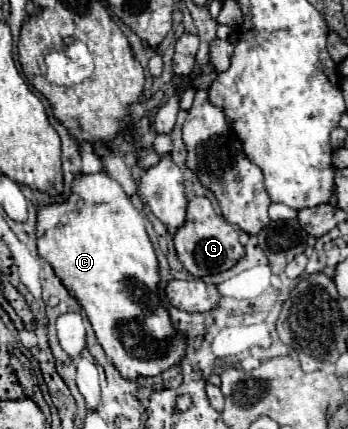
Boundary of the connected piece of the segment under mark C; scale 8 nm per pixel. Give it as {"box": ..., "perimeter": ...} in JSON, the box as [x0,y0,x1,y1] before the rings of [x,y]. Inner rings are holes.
{"box":[38,174,188,380],"perimeter":[[[108,174],[76,176],[72,196],[66,204],[52,204],[38,210],[38,254],[54,268],[66,290],[78,300],[90,320],[106,358],[116,366],[122,378],[136,380],[162,374],[178,364],[178,354],[184,354],[188,338],[178,332],[168,310],[158,298],[160,268],[154,246],[146,234],[144,216],[132,206],[122,186]]]}

